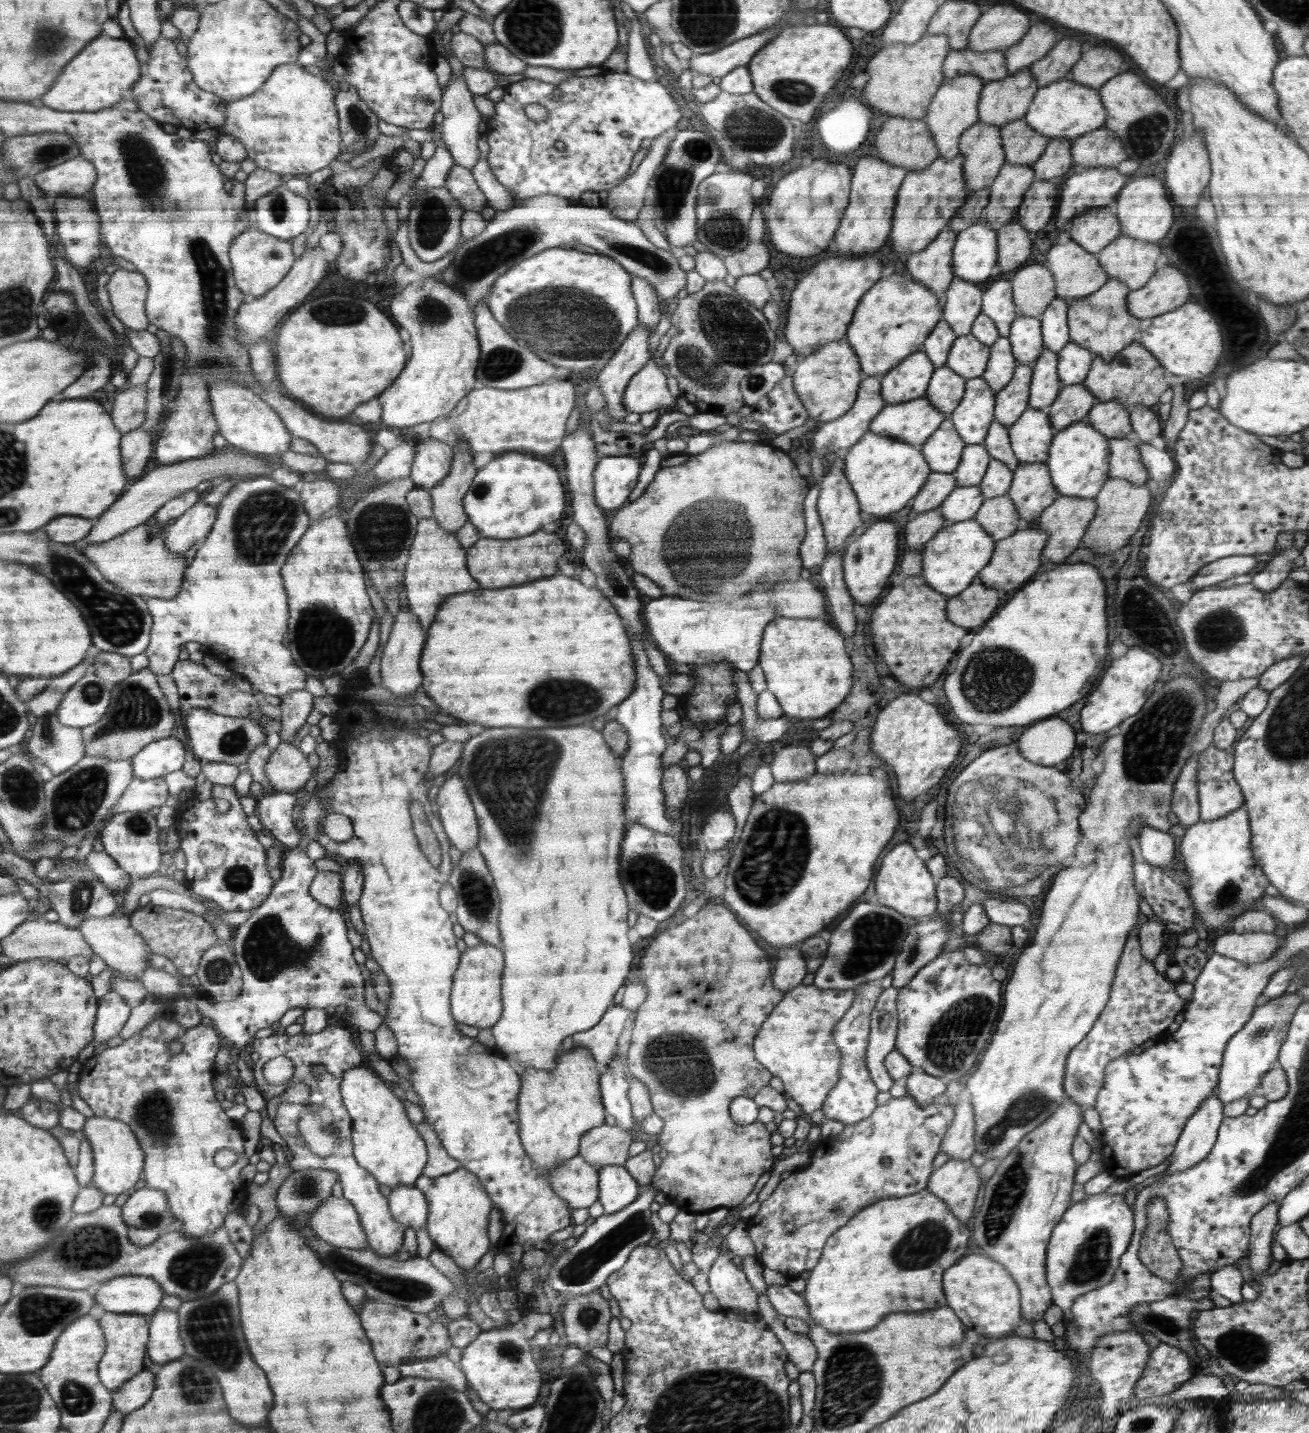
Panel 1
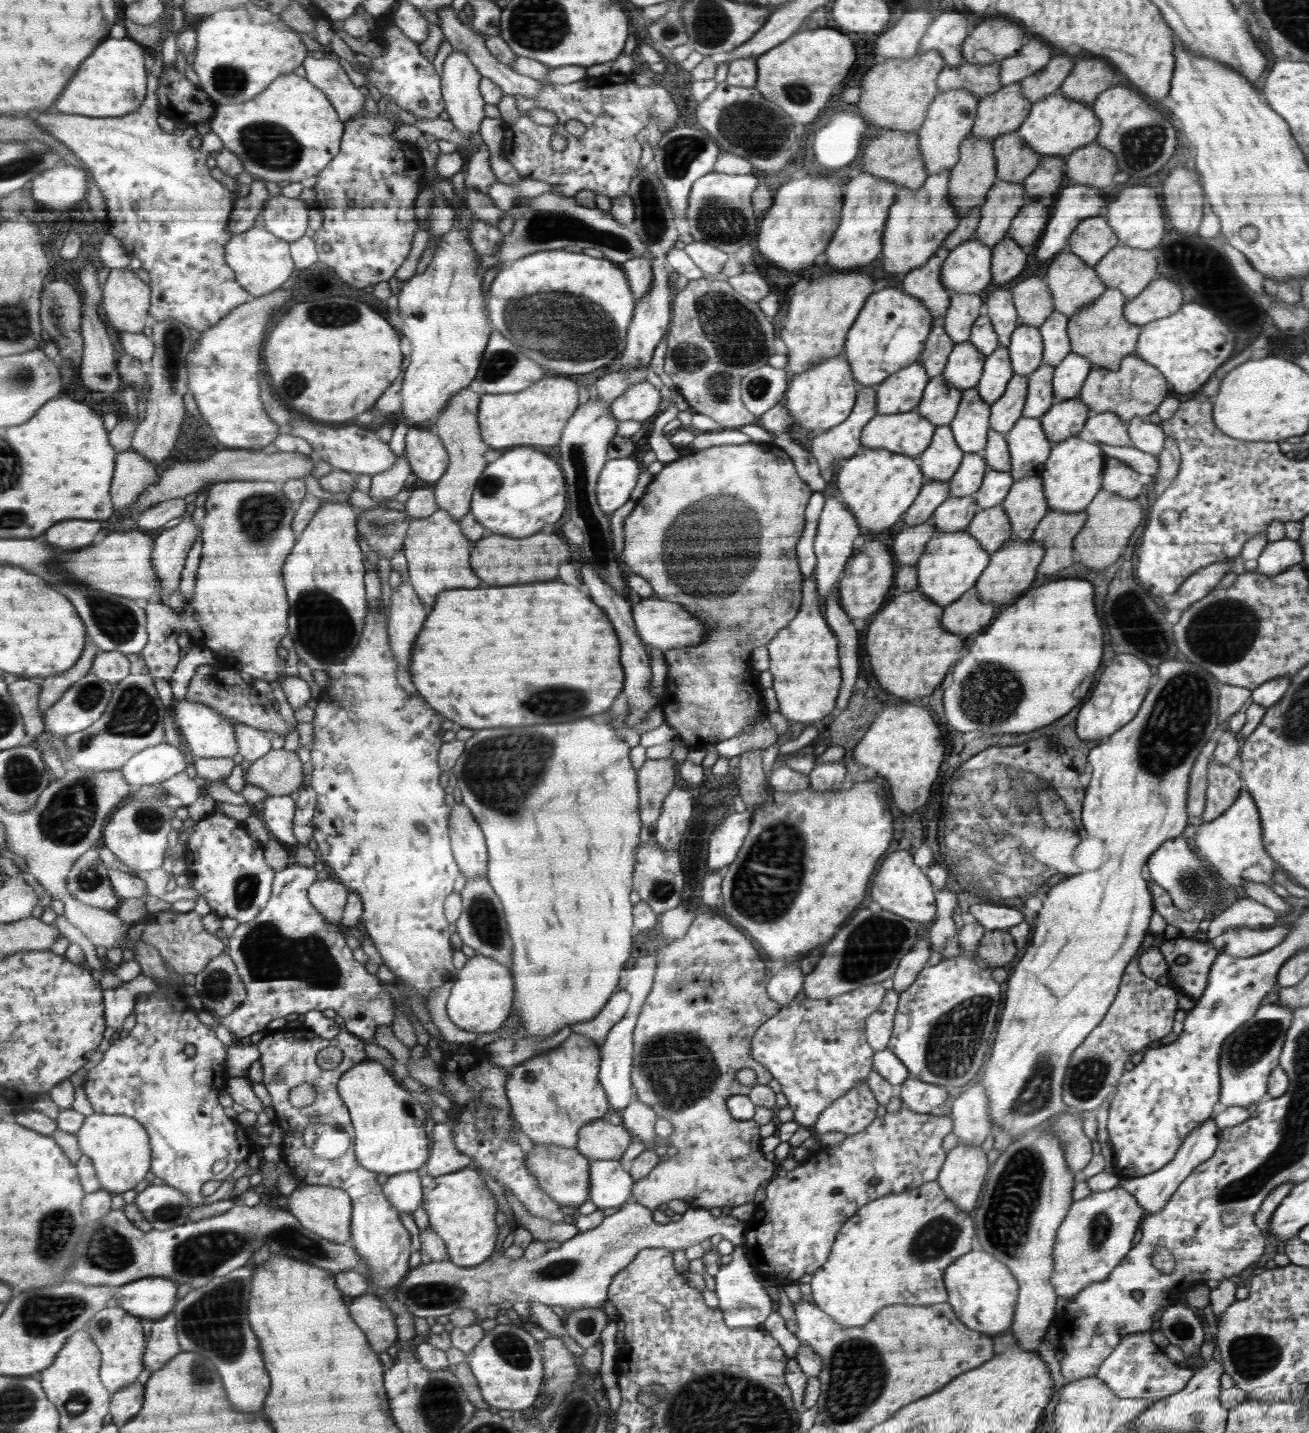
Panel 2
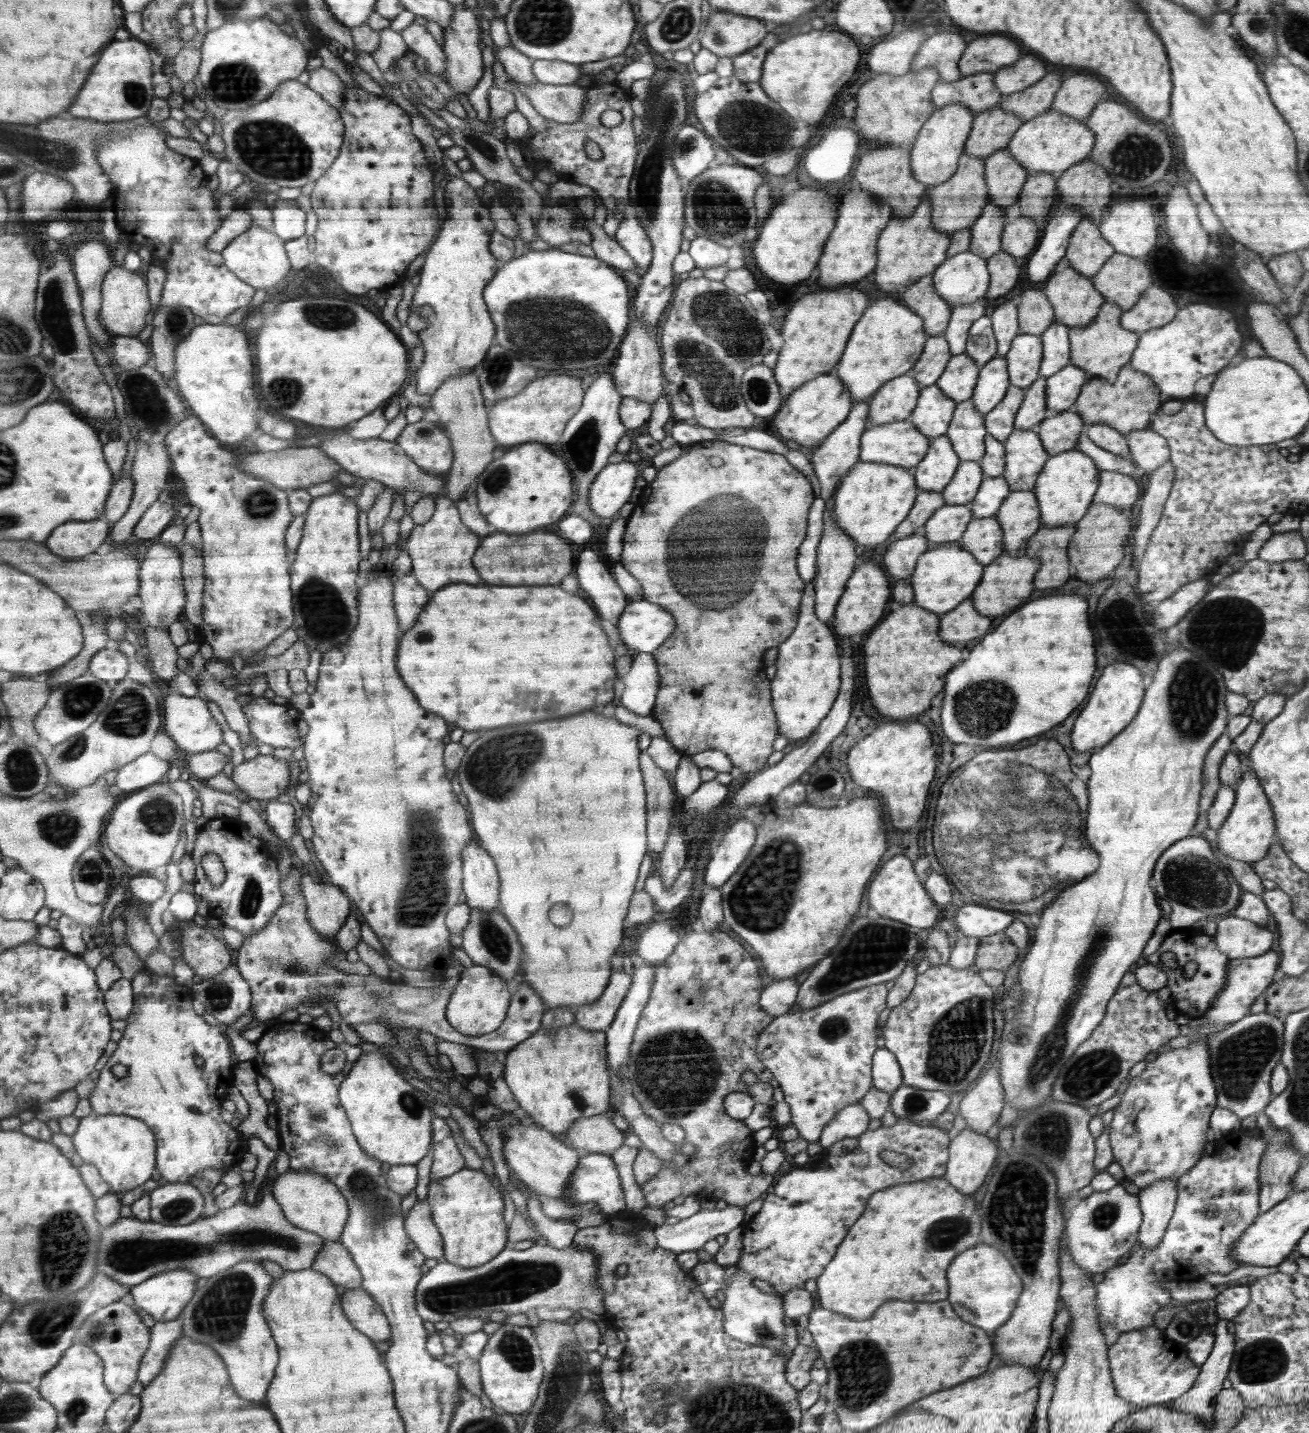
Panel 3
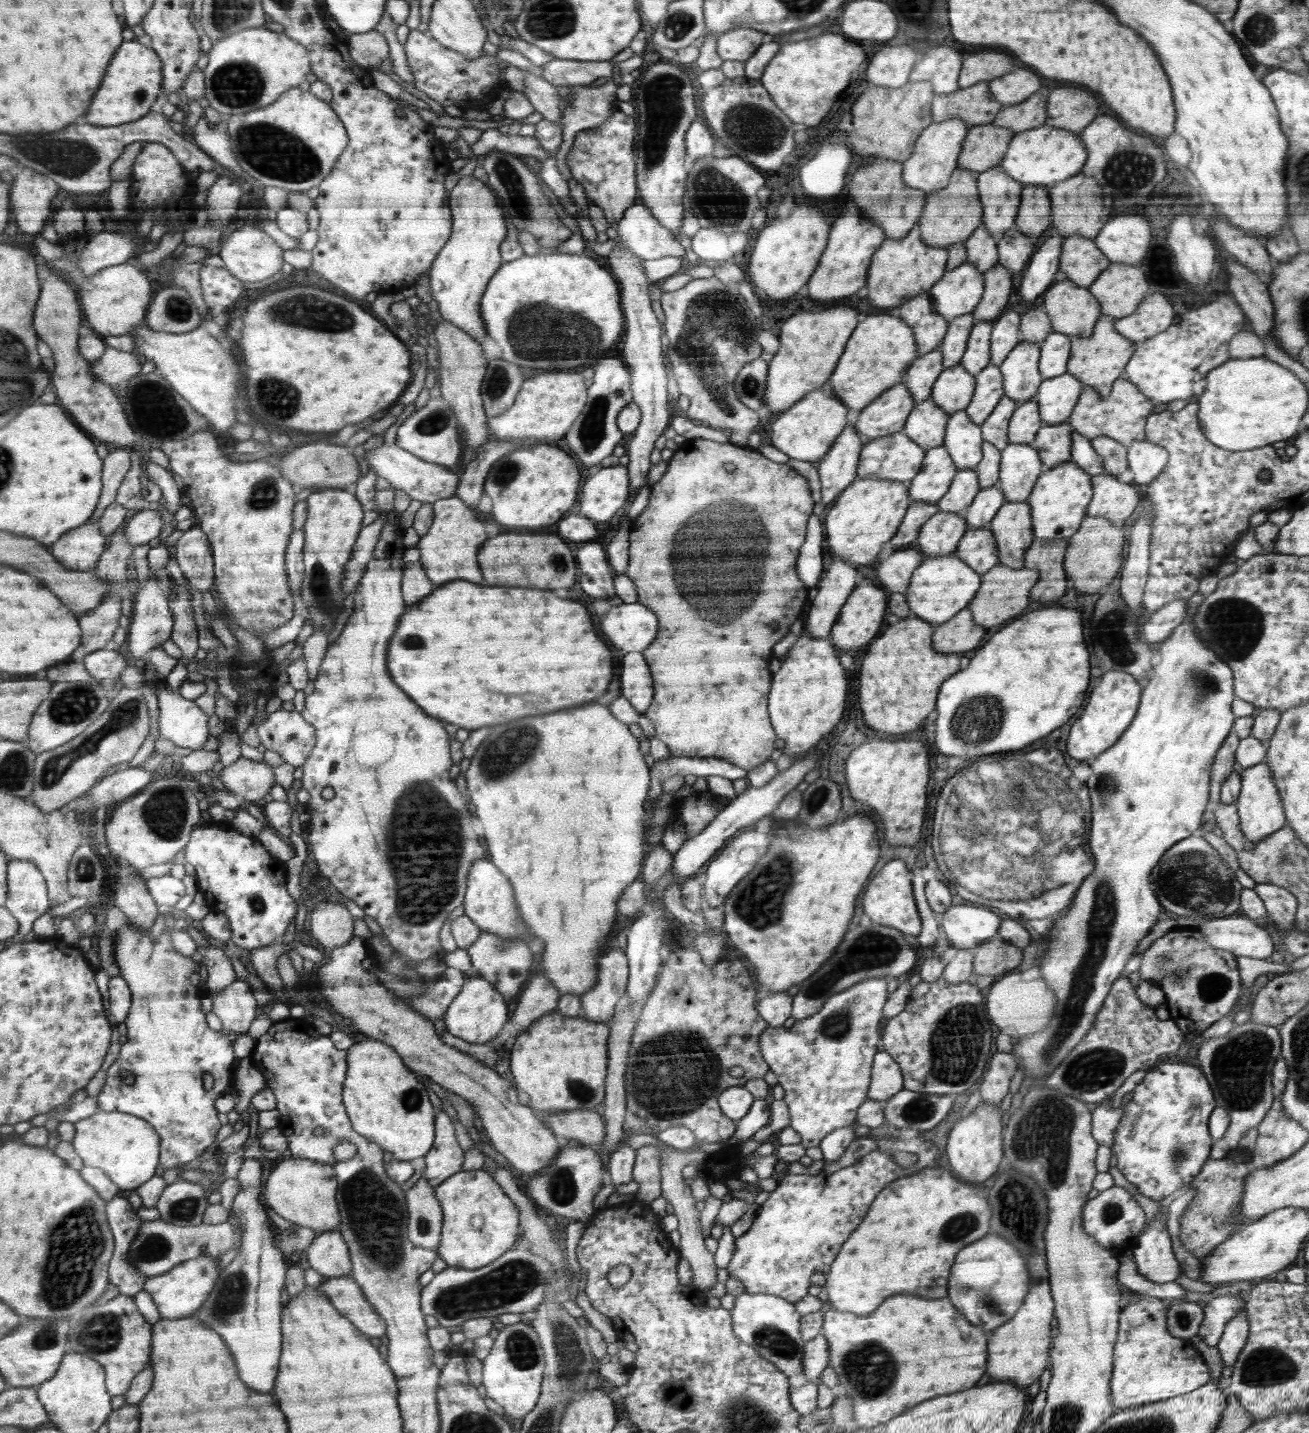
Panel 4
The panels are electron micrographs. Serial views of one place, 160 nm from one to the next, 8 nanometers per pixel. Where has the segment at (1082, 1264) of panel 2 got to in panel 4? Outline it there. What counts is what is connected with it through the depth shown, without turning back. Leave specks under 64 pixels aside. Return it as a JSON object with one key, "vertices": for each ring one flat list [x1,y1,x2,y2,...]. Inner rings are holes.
{"vertices":[[1112,1186,1108,1190,1103,1190,1090,1199,1084,1208,1084,1227,1092,1240,1108,1252,1113,1252,1117,1246,1128,1245,1131,1249,1141,1234,1145,1225,1146,1217,1143,1208,1138,1204,1133,1194,1124,1187]]}

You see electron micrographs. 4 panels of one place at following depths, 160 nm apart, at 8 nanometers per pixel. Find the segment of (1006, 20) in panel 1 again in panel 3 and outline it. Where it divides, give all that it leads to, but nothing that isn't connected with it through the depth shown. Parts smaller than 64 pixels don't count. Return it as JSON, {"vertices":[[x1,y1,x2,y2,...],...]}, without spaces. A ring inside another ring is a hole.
{"vertices":[[1002,34,981,35,972,40,961,56,961,76,990,72,1012,66,1020,60,1022,50,1016,42]]}

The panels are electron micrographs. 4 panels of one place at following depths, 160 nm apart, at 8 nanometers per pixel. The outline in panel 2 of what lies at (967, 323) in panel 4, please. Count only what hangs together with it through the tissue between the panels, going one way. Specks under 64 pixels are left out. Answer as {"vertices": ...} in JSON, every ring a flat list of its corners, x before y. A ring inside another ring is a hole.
{"vertices":[[955,291,949,293,952,303,944,318,944,328,956,344,961,344,969,340,971,328,983,314,984,305,979,295]]}

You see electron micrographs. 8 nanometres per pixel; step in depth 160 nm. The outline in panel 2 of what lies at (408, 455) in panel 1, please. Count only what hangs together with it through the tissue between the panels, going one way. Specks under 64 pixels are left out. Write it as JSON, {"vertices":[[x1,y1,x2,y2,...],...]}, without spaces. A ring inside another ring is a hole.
{"vertices":[[404,455,397,456,397,462,390,470,371,476,369,496,380,504,388,501,385,498,394,499,393,497,398,492,405,489,404,482,410,475,410,470,411,466,407,457]]}

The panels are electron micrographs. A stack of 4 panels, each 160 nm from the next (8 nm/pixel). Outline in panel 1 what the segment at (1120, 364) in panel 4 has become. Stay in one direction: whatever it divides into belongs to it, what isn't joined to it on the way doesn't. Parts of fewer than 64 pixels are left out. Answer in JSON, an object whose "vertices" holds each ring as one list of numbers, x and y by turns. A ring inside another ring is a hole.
{"vertices":[[1112,278,1093,295,1072,301,1067,311,1069,340,1101,357,1106,364,1114,360,1118,352,1137,340,1140,332,1141,320,1128,313,1127,297,1130,292,1128,285]]}

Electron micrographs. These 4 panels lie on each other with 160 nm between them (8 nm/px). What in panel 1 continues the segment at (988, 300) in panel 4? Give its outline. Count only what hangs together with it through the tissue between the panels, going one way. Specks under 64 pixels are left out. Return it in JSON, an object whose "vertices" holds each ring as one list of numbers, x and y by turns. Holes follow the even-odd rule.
{"vertices":[[1019,218,998,229,999,259,993,275,1020,269,1032,252,1032,242]]}

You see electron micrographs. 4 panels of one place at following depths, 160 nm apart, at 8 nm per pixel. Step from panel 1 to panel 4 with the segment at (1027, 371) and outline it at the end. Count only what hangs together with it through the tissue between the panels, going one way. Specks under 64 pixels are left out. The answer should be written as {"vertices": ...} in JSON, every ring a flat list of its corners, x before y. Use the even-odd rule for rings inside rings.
{"vertices":[[1006,395,998,401,988,419,981,425,984,442,990,442,998,450,1004,450,1009,445,1008,426,1018,404]]}

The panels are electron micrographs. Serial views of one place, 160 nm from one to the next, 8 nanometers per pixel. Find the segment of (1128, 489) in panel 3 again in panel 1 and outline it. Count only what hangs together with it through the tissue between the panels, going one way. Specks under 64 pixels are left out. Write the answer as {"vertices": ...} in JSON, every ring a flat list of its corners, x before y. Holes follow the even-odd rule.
{"vertices":[[1124,438,1109,439,1109,476,1111,478,1123,478,1132,484,1147,484,1149,476,1145,464,1141,461,1139,446,1144,443]]}

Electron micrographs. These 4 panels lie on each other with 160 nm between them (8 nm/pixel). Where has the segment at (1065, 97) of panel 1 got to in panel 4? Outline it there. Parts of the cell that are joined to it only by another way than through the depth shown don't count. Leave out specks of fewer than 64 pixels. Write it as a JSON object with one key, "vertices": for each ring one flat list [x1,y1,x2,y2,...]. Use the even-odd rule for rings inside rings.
{"vertices":[[1044,124,1015,134,1000,165,1009,176,1014,180,1020,180,1024,186,1030,184,1052,186,1080,173,1088,158,1088,147,1080,134,1070,132,1066,128]]}

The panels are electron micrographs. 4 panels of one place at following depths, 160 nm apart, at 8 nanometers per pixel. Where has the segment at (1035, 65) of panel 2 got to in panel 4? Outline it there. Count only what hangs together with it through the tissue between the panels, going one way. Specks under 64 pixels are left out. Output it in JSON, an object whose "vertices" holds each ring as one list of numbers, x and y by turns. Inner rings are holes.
{"vertices":[[1024,66,1016,68,1009,75,989,81,992,97,1003,106,1014,106,1026,101,1040,86,1042,80,1037,73]]}

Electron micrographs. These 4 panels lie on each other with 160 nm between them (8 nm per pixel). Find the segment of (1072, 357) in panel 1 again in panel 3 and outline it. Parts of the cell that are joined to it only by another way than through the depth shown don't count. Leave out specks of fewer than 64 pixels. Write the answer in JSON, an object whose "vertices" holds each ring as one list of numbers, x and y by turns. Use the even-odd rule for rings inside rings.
{"vertices":[[1068,363,1062,370,1049,376,1047,380,1047,404,1049,414,1057,414,1073,409,1081,392,1081,388,1088,382,1085,369]]}

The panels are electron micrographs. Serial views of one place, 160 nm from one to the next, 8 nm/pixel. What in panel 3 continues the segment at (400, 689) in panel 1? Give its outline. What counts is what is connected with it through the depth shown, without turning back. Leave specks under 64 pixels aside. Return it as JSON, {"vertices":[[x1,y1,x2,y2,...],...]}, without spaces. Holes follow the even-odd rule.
{"vertices":[[408,573,394,582,394,604,396,605,397,617,400,621,400,632,403,635,409,628,414,626,418,614,428,604,430,596,426,588,417,583,414,573]]}

